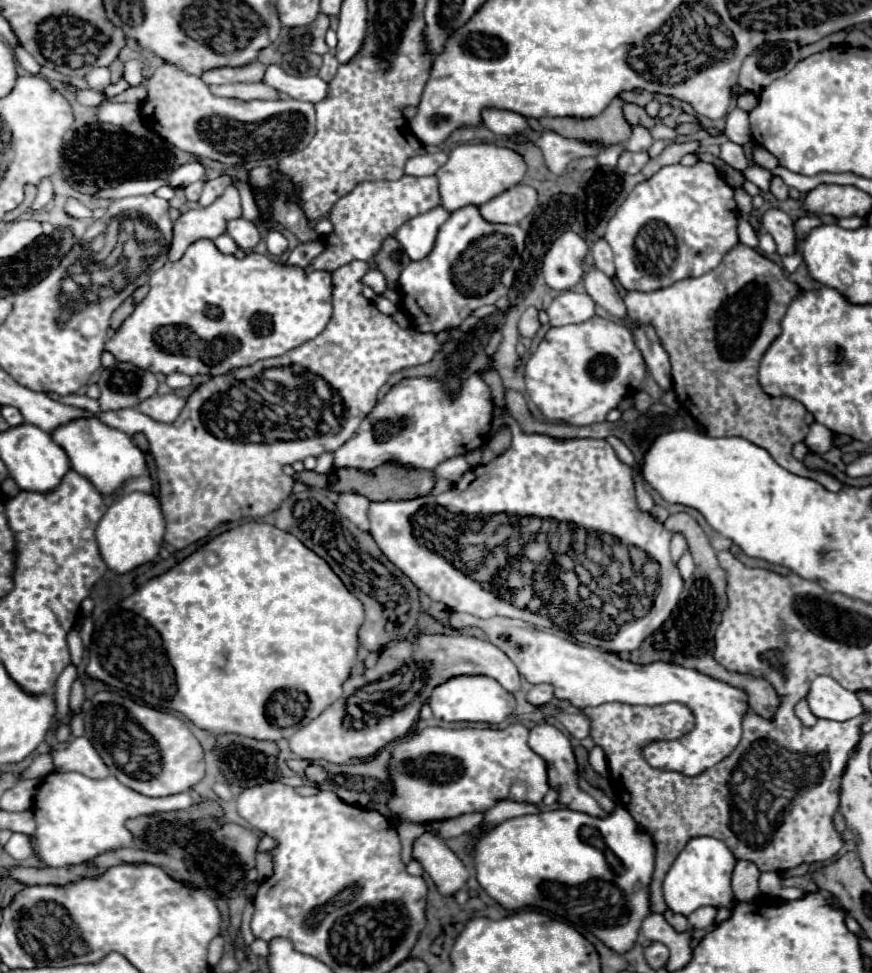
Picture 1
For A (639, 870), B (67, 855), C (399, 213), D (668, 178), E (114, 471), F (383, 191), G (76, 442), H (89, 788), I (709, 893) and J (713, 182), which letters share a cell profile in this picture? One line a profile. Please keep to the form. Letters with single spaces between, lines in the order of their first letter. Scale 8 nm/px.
A
B H
C F
D J
E G
I

